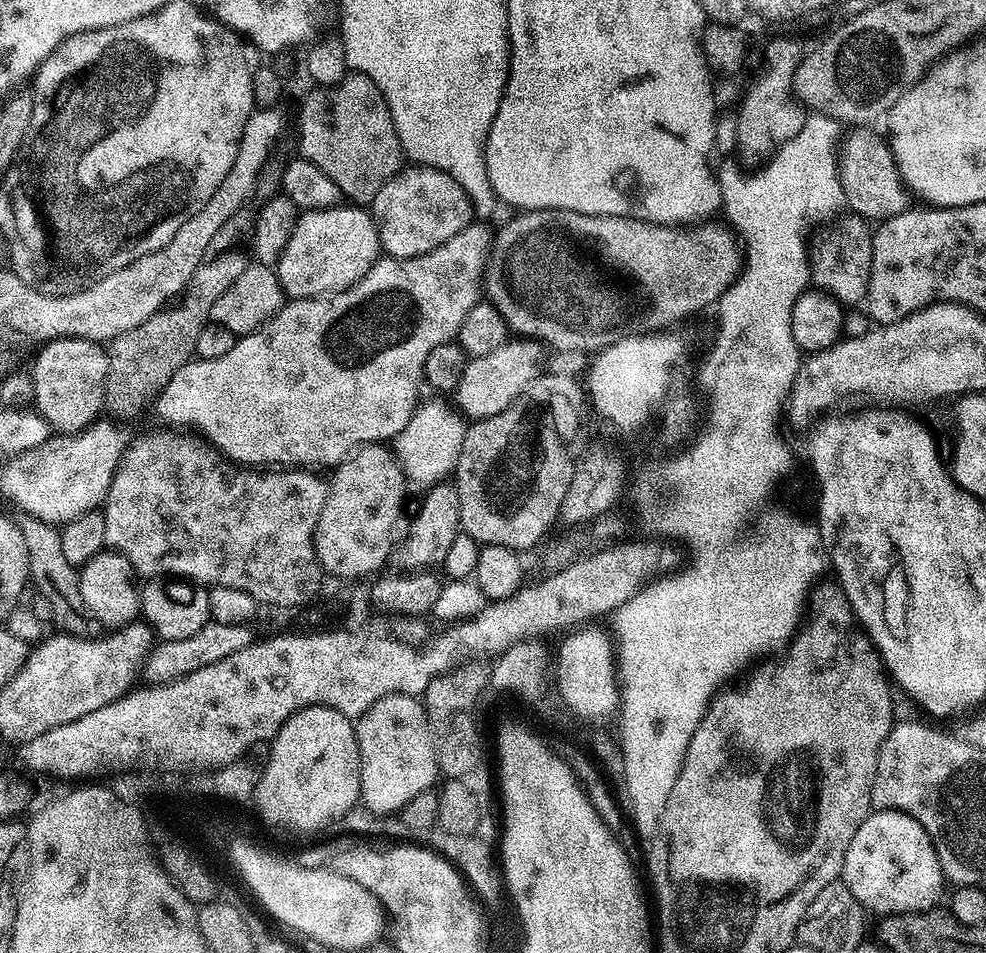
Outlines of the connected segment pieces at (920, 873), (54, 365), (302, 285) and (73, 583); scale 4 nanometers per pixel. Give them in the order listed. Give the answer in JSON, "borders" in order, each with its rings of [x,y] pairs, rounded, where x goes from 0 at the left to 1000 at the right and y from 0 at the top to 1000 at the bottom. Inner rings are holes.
{"borders":[[[[888,850],[876,859],[874,867],[870,867],[870,875],[866,875],[866,879],[862,879],[862,888],[858,892],[858,900],[856,901],[854,925],[862,934],[862,938],[866,938],[866,942],[876,954],[881,958],[889,957],[889,962],[896,963],[905,960],[907,957],[939,957],[943,953],[950,952],[954,948],[952,944],[953,939],[957,936],[959,920],[957,914],[953,912],[953,901],[947,892],[945,881],[941,878],[939,871],[932,863],[914,852],[894,852]]],[[[70,355],[48,358],[42,365],[45,366],[38,371],[37,383],[30,386],[35,431],[58,454],[84,453],[102,435],[106,427],[105,398],[110,395],[110,370],[106,362],[96,357]]],[[[365,216],[305,221],[278,284],[284,292],[289,312],[310,315],[355,301],[366,294],[386,269],[385,247],[376,221]]],[[[33,546],[20,550],[22,565],[26,565],[26,581],[28,582],[28,602],[37,621],[42,621],[53,633],[55,648],[53,655],[62,664],[70,667],[97,669],[102,666],[103,656],[89,645],[81,622],[81,601],[78,593],[67,590],[67,581],[63,577],[61,554],[46,550],[44,546]]]]}

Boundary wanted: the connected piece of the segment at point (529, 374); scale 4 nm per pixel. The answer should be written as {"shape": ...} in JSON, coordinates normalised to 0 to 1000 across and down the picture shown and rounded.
{"shape":[[[519,355],[497,371],[478,375],[460,412],[466,431],[479,441],[492,441],[517,427],[549,389],[548,365],[539,355]]]}

